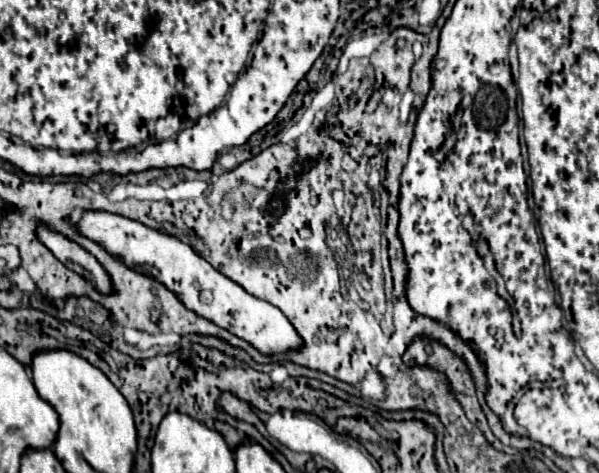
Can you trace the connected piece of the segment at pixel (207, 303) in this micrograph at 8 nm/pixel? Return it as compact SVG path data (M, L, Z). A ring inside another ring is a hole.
M86 212L78 222L78 232L102 244L110 254L122 258L128 268L156 278L176 292L186 308L244 338L262 354L280 354L290 348L300 348L300 336L276 306L248 294L240 284L220 274L200 254L196 254L192 246L180 242L178 238L108 212Z

